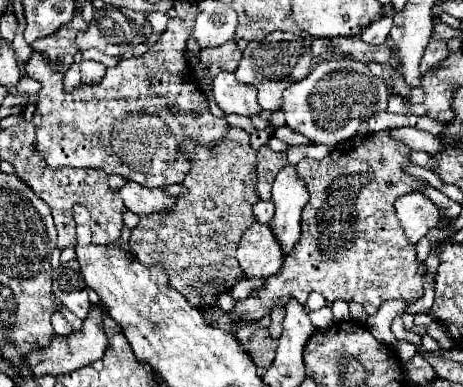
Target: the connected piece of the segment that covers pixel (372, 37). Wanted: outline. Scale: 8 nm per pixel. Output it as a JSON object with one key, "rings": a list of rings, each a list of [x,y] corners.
{"rings":[[[382,18],[382,20],[376,20],[374,24],[370,24],[370,28],[366,28],[360,38],[366,42],[366,44],[374,44],[374,46],[380,46],[388,40],[388,34],[390,34],[390,28],[392,28],[392,18]]]}

